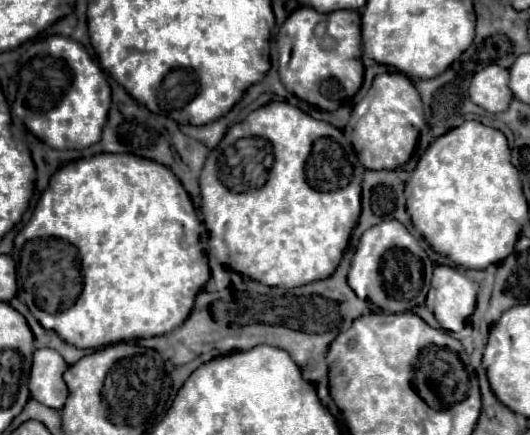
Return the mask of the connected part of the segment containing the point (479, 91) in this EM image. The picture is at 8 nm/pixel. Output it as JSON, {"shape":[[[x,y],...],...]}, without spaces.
{"shape":[[[487,65],[473,75],[469,97],[489,113],[501,113],[509,107],[513,93],[509,89],[509,71],[499,65]]]}

